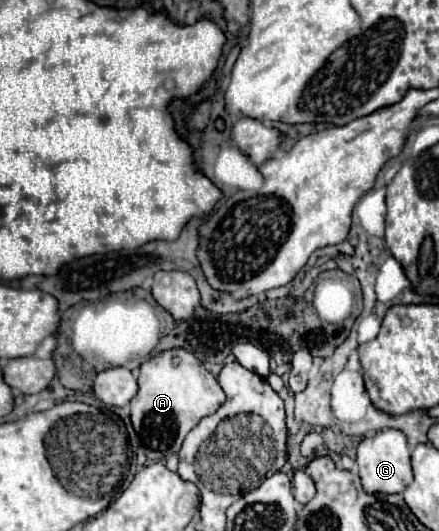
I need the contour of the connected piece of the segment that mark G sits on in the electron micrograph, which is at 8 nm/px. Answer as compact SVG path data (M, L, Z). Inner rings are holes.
M389 429L385 433L375 433L373 437L363 439L357 447L357 467L363 489L367 493L403 493L405 487L413 481L407 437L397 429Z

